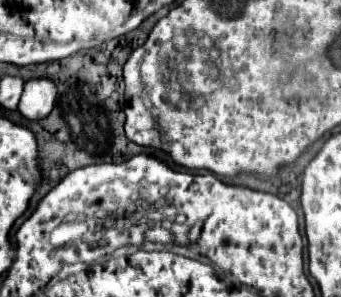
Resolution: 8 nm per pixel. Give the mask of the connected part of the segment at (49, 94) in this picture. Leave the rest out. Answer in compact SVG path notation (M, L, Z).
M49 78L29 80L25 82L25 90L19 100L19 112L27 120L47 118L55 106L55 96L57 96L57 86Z

